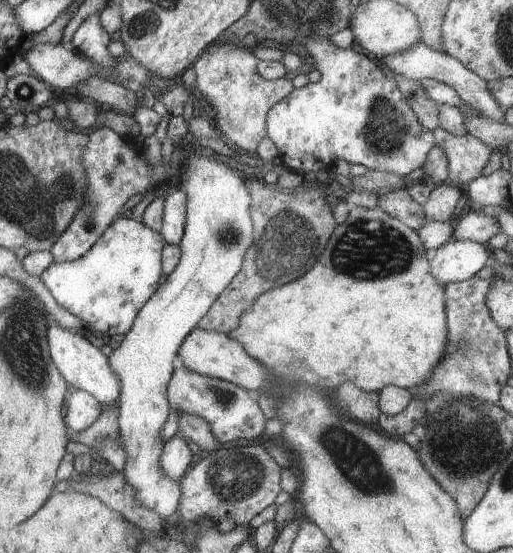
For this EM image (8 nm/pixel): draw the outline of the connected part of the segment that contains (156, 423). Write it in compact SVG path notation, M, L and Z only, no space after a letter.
M194 152L185 164L181 165L178 179L182 191L188 195L185 233L180 243L181 259L176 269L170 275L164 276L160 287L138 312L133 327L124 334L120 346L109 355L109 364L121 382L120 399L116 404L120 410L118 423L122 447L127 453L127 462L122 473L128 483L135 487L141 504L161 515L162 519L168 519L169 523L177 516L181 501L181 486L168 477L160 465L164 449L164 427L170 416L169 381L178 365L181 344L189 333L199 326L202 316L213 307L217 297L236 279L238 272L244 267L245 253L256 239L252 218L252 194L249 192L248 184L244 183L244 177L236 171L236 167L230 167L231 162L229 160L228 163L220 163L220 160Z

